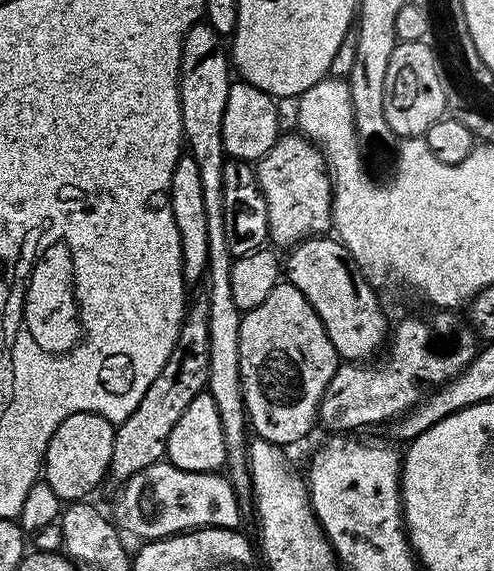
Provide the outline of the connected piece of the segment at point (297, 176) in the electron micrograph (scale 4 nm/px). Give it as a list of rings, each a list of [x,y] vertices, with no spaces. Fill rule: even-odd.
[[[292,132],[278,136],[275,147],[255,165],[269,212],[269,241],[274,246],[292,247],[306,237],[320,237],[328,234],[333,224],[333,182],[325,155],[308,137]]]

